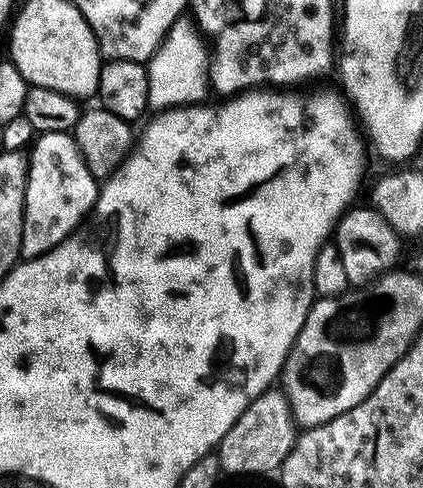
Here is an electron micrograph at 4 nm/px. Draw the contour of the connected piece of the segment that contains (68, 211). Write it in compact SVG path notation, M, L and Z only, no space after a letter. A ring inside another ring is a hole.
M70 131L39 134L29 148L28 158L21 258L35 259L60 245L60 241L82 226L98 200L100 183L88 173L88 165L84 165L84 157L80 157L80 149Z

